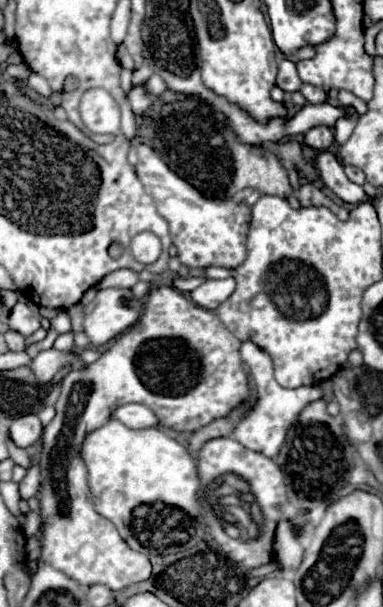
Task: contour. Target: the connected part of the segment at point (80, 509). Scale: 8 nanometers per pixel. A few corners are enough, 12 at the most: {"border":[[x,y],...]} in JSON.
{"border":[[155,287],[55,401],[41,561],[121,591],[151,577],[89,497],[83,439],[125,403],[197,431],[249,399],[241,341]]}

